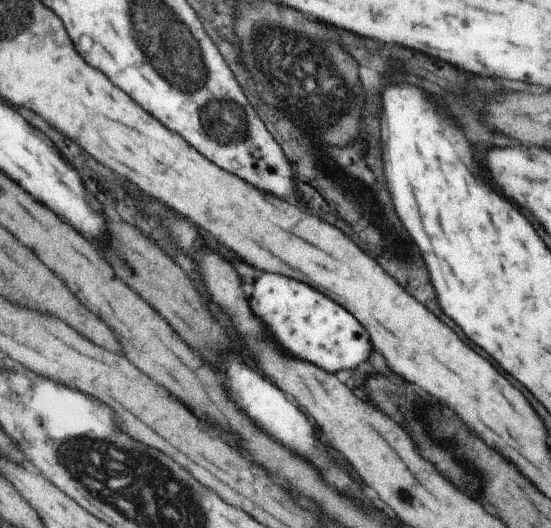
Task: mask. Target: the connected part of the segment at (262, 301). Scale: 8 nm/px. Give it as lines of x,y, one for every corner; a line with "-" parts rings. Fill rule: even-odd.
262,273
254,281
250,309
254,309
258,319
266,325
266,329
270,329
270,337
278,341
280,349
286,349
290,357
298,357
300,361
310,361
312,365
326,369
326,373
354,369
370,353
366,331
348,311
316,289
290,277

